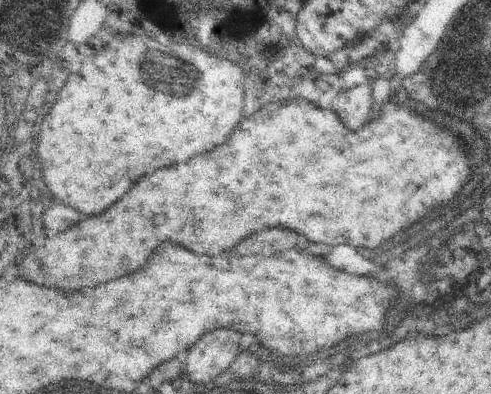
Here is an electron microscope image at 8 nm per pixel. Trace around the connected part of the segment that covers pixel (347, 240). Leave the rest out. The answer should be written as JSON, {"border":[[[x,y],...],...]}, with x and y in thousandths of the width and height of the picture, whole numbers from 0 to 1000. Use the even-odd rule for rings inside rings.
{"border":[[[601,254],[601,259],[564,259],[564,264],[544,264],[544,269],[536,269],[532,274],[532,284],[523,279],[519,289],[511,289],[507,299],[499,299],[499,305],[491,305],[475,330],[470,330],[470,340],[466,340],[466,350],[450,365],[450,371],[442,371],[438,381],[426,381],[426,386],[418,386],[418,391],[409,391],[409,396],[397,396],[397,401],[389,401],[385,411],[377,411],[377,416],[360,416],[360,421],[348,421],[348,426],[336,426],[336,431],[324,431],[324,437],[316,437],[316,442],[308,442],[303,452],[295,447],[295,452],[287,452],[275,472],[271,472],[271,482],[259,482],[251,497],[246,497],[246,508],[238,513],[238,523],[230,518],[226,528],[218,528],[206,548],[185,548],[181,558],[169,558],[169,563],[161,563],[161,569],[153,569],[153,574],[145,574],[141,584],[132,584],[132,589],[120,589],[112,604],[92,604],[92,624],[84,624],[84,629],[75,629],[75,635],[59,635],[43,660],[43,680],[47,680],[47,690],[39,695],[39,706],[47,706],[47,711],[63,711],[63,716],[71,716],[71,721],[88,721],[88,726],[112,726],[112,731],[128,731],[128,736],[161,736],[161,731],[169,731],[169,726],[193,726],[193,721],[206,721],[206,716],[218,716],[218,711],[230,711],[230,706],[242,706],[242,701],[255,701],[255,695],[263,695],[263,690],[271,690],[271,685],[279,685],[291,665],[295,665],[295,650],[299,645],[308,645],[308,635],[328,614],[328,609],[348,609],[348,614],[360,614],[360,619],[369,619],[373,629],[381,629],[381,635],[389,635],[389,640],[397,640],[397,645],[454,645],[454,640],[470,640],[470,629],[479,629],[483,624],[483,614],[491,614],[491,604],[503,604],[503,599],[511,599],[511,594],[523,594],[527,584],[540,584],[540,579],[556,579],[560,574],[560,563],[564,563],[564,574],[568,579],[585,579],[585,584],[597,584],[597,589],[605,589],[605,594],[613,594],[613,599],[621,599],[629,614],[654,614],[654,619],[674,619],[674,624],[686,624],[686,619],[711,619],[711,624],[719,624],[719,629],[764,629],[764,624],[772,624],[772,619],[780,619],[788,604],[796,604],[800,594],[809,594],[809,589],[817,589],[817,584],[825,584],[825,579],[833,579],[841,563],[849,563],[853,553],[862,553],[866,543],[870,543],[870,533],[878,533],[878,523],[898,523],[898,518],[910,518],[931,487],[935,487],[935,472],[943,472],[943,462],[951,462],[951,442],[959,442],[959,431],[951,431],[951,386],[947,386],[947,371],[935,371],[935,350],[927,345],[927,340],[878,340],[878,330],[870,330],[870,320],[862,320],[862,310],[853,310],[853,299],[837,299],[837,289],[821,289],[821,279],[804,279],[804,269],[796,269],[796,259],[788,259],[788,264],[780,264],[776,269],[776,279],[764,279],[764,284],[772,284],[772,294],[760,305],[760,310],[752,310],[747,305],[747,315],[743,320],[735,320],[731,330],[723,330],[723,335],[715,335],[715,330],[707,330],[703,320],[695,320],[699,310],[695,310],[695,294],[690,289],[682,289],[678,279],[658,279],[658,274],[646,274],[637,259],[629,259],[629,254]]]}

